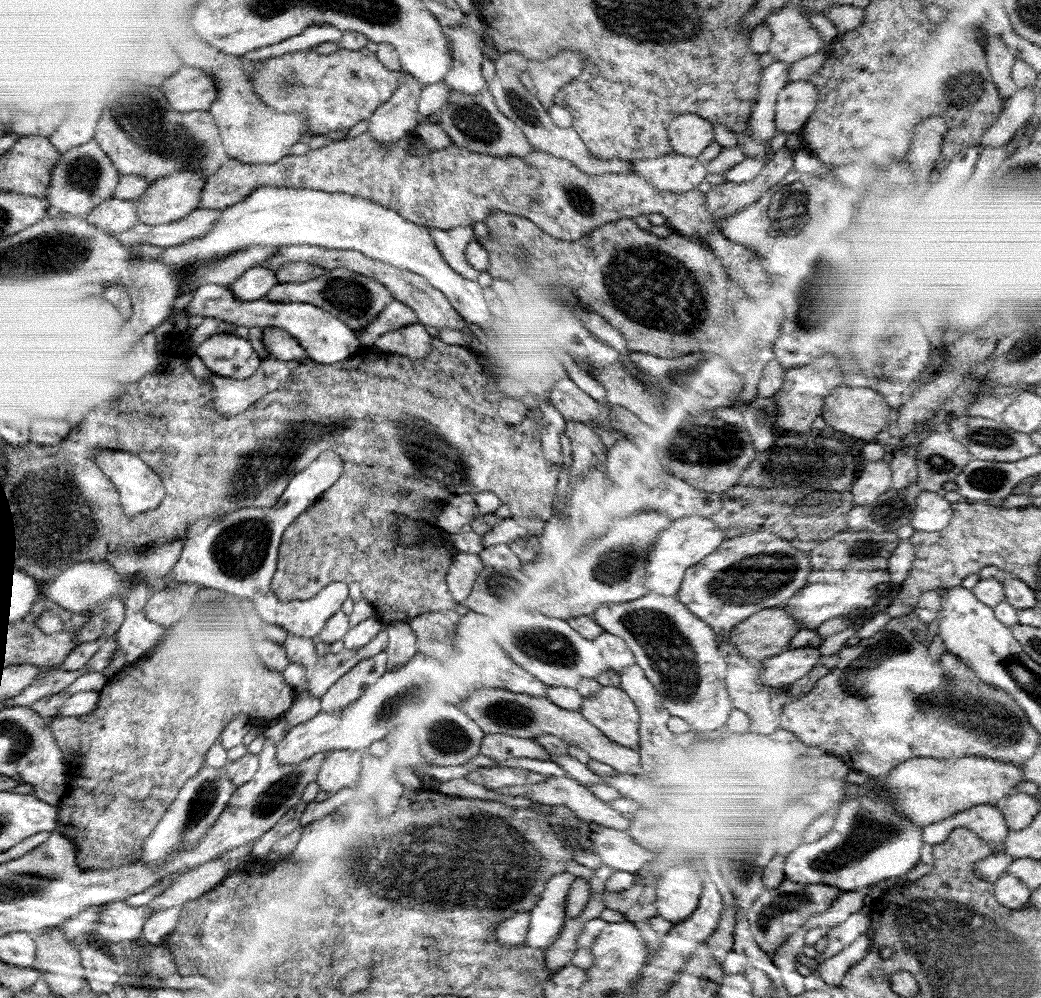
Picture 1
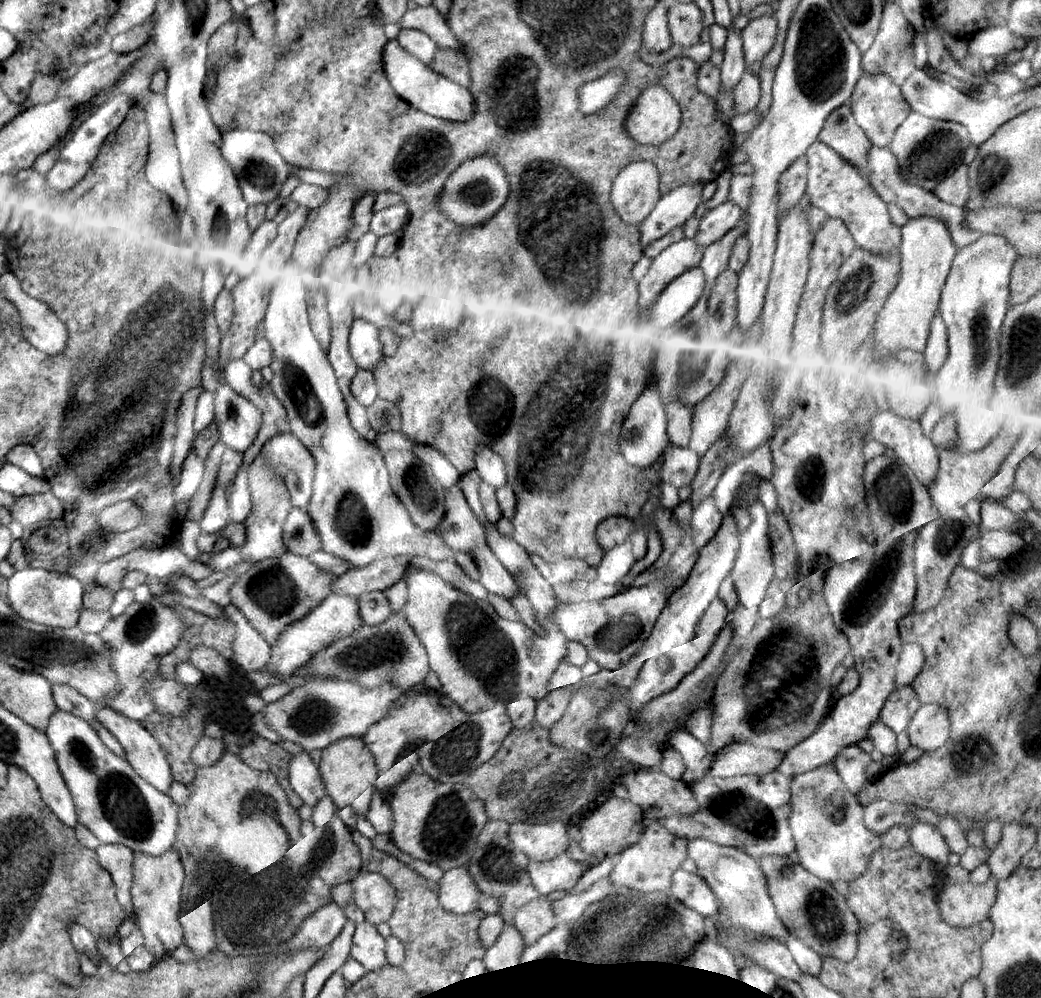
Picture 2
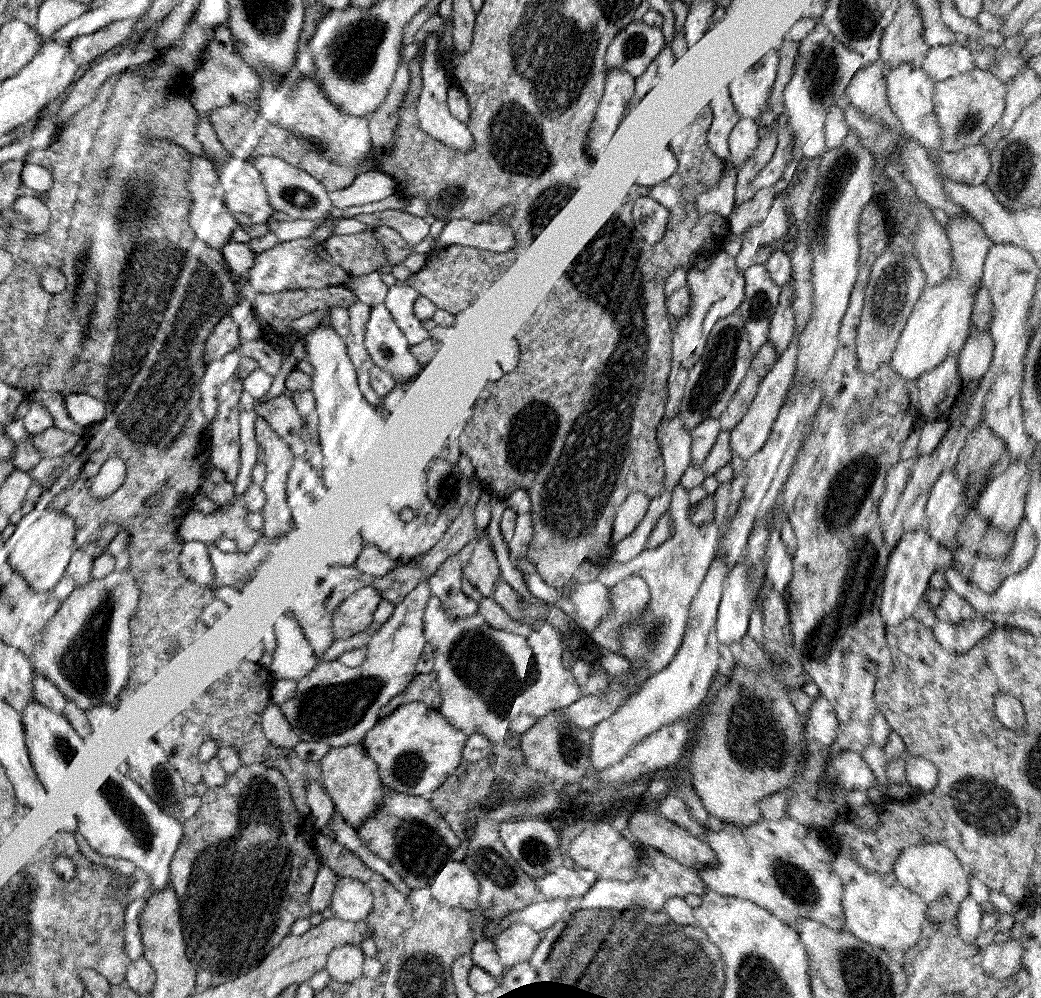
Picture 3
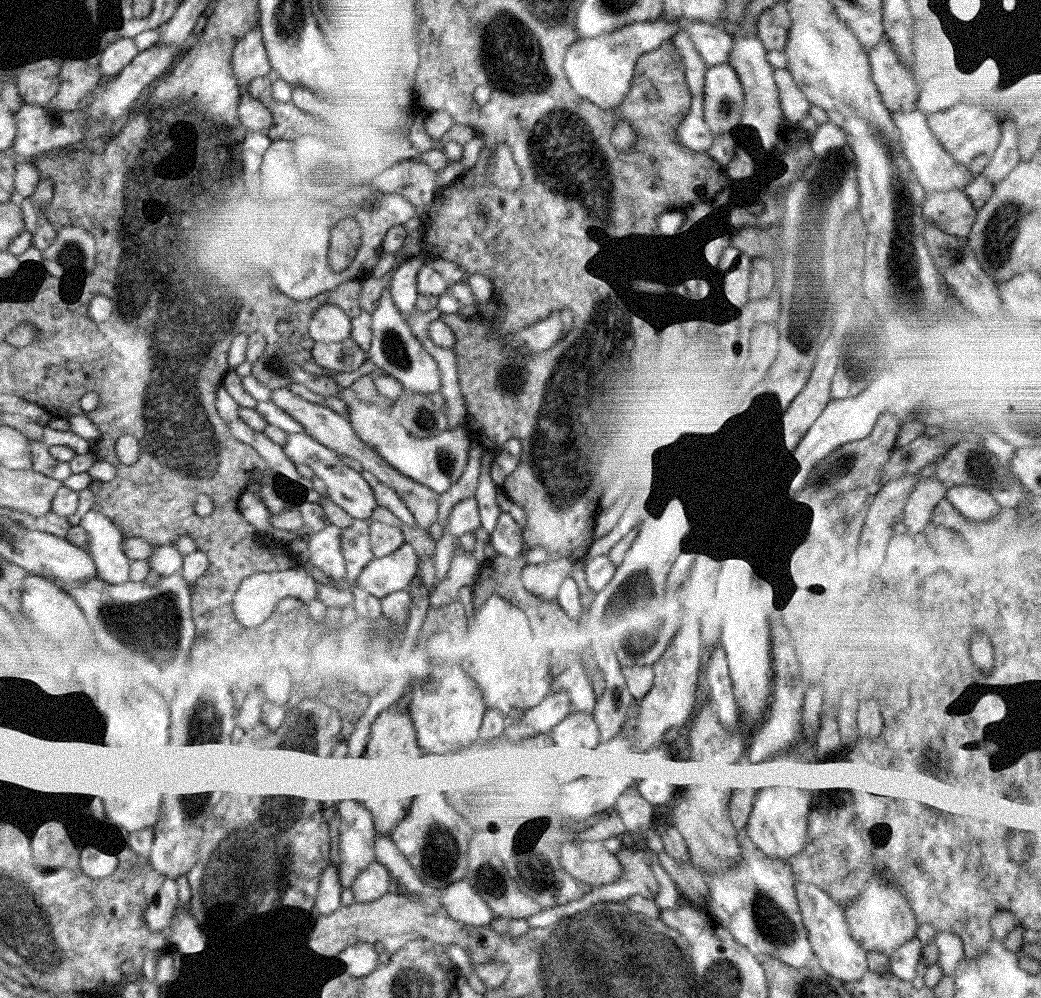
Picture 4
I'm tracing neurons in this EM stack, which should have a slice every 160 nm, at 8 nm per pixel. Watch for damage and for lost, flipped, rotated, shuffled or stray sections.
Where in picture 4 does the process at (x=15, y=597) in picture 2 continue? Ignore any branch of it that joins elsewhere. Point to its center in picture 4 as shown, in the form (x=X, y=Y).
(x=107, y=542)

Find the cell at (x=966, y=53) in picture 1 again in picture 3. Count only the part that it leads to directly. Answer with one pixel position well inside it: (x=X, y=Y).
(x=944, y=968)

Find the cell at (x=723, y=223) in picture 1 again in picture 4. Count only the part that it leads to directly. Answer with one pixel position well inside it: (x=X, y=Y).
(x=836, y=953)

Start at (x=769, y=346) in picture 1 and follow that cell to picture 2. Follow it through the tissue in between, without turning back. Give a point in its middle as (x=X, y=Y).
(x=739, y=759)

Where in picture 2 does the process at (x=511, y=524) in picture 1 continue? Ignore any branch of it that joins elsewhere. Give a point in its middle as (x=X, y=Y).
(x=494, y=667)

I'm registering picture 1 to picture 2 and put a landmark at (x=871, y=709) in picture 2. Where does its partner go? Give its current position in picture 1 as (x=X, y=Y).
(x=682, y=201)

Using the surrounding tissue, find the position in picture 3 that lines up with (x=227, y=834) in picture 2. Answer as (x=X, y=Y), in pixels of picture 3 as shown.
(x=229, y=831)

